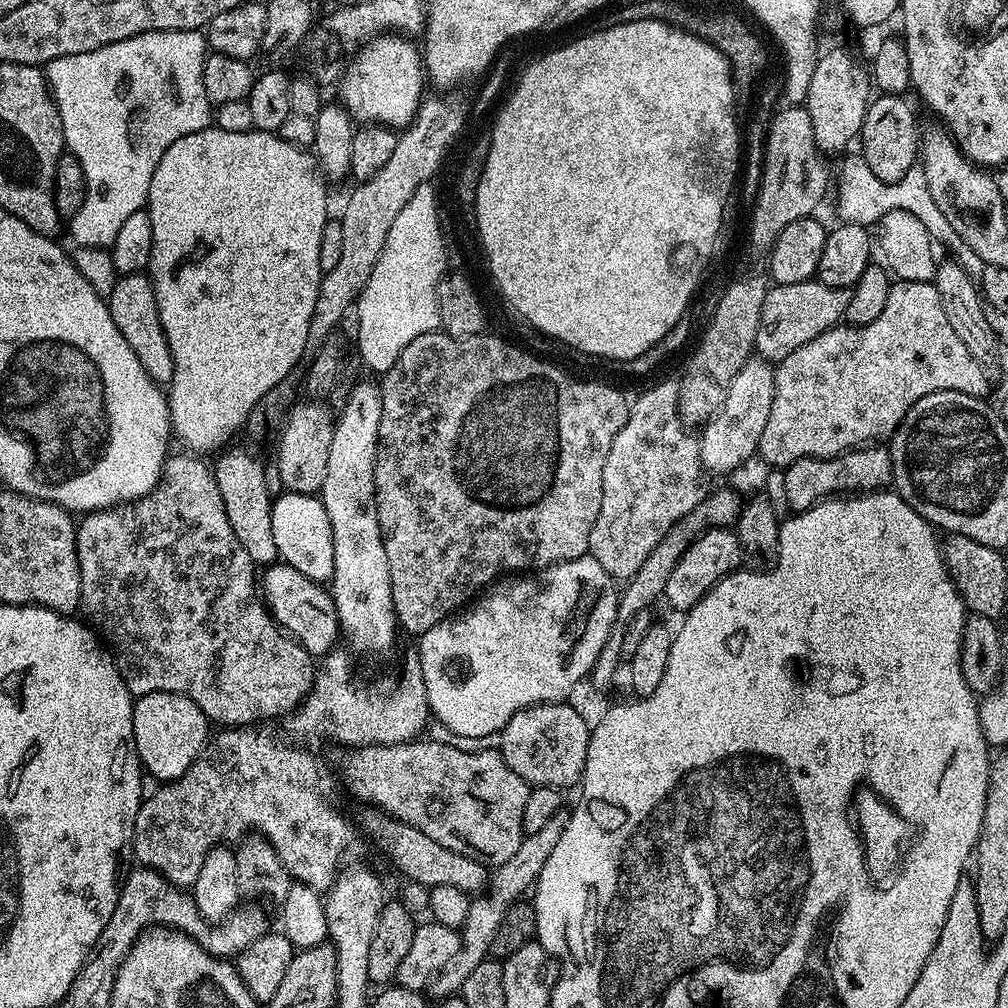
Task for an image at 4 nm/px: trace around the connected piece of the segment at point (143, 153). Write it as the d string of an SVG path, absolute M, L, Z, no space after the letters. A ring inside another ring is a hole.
M203 31L143 32L134 38L126 38L122 42L107 44L98 50L90 50L86 54L70 54L62 58L54 58L46 65L48 90L52 94L52 100L56 104L58 114L62 118L64 147L80 163L84 175L84 201L80 209L70 218L73 241L76 244L82 246L97 244L100 248L108 248L114 234L121 228L122 222L126 222L126 218L130 218L130 214L141 211L147 205L150 178L154 178L154 170L158 166L158 162L162 162L162 154L166 154L166 150L170 150L170 146L174 146L174 142L178 142L178 138L186 138L186 134L194 134L198 130L209 127L214 116L214 108L206 98L206 86L202 86L205 55L206 36Z

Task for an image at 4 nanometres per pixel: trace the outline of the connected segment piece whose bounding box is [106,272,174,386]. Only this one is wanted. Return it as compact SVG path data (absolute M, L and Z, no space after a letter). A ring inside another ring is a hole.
M144 272L120 276L114 290L110 290L106 303L110 318L114 318L114 326L118 326L122 338L126 338L126 343L129 344L130 350L134 350L138 362L142 362L142 370L146 370L146 374L156 384L171 384L174 378L174 356L170 354L170 342L166 342L166 334L158 318L158 302L154 298L151 279Z

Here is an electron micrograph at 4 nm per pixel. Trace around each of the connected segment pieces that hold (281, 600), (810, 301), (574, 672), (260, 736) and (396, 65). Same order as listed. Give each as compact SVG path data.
M277 562L263 569L258 588L268 611L272 613L272 619L314 658L323 658L327 652L337 647L341 635L340 619L331 591L323 583L298 574L294 566Z
M815 278L769 287L762 302L755 355L761 360L779 362L794 354L794 350L798 350L798 346L806 346L810 338L818 338L818 334L837 327L844 320L844 311L849 302L849 289L826 286Z
M590 554L564 560L560 564L551 564L550 567L533 571L531 574L512 574L507 578L497 579L475 602L469 603L463 610L446 617L442 622L430 626L430 630L426 630L419 637L418 655L422 666L422 678L426 682L426 698L431 715L439 723L454 730L454 734L462 734L466 738L492 738L506 726L506 722L510 722L510 718L514 718L514 714L518 714L524 708L567 701L568 695L575 690L576 683L591 673L595 660L603 650L612 625L616 623L617 601L618 588L612 576L606 574L606 570L602 570L602 562L598 562Z
M240 726L235 730L220 730L220 732L209 739L205 749L200 754L200 759L195 760L190 766L190 770L186 770L186 774L182 774L182 778L170 780L159 785L157 793L149 800L141 803L136 821L134 822L134 834L132 835L131 855L136 856L135 863L137 865L152 868L156 872L160 872L166 877L171 884L185 890L191 889L192 883L198 878L198 872L202 870L202 864L206 862L206 858L210 854L210 850L217 846L223 845L225 842L239 842L249 835L253 830L263 834L272 841L272 849L278 854L278 858L282 862L282 866L292 877L293 881L305 884L317 890L327 890L332 887L332 883L336 881L338 873L341 871L340 855L347 850L352 844L352 824L332 805L332 800L324 791L327 790L328 784L324 781L324 772L320 769L320 764L316 761L316 756L308 748L299 748L296 744L287 744L286 741L280 740L280 736L270 729L264 728L268 726Z
M381 34L367 41L347 61L346 67L343 69L342 75L338 80L341 96L339 96L339 99L353 121L359 122L361 125L378 124L393 130L400 130L416 119L416 112L420 108L420 101L425 95L426 73L422 67L421 49L417 45L415 48L412 44L415 43L411 39L405 38L400 34Z

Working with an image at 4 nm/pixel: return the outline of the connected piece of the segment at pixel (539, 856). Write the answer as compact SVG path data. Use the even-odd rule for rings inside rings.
M564 810L554 814L554 818L550 818L550 822L542 826L542 830L538 830L538 834L525 836L516 853L507 862L495 865L491 869L486 894L469 903L466 922L458 929L460 934L458 954L432 979L430 992L433 992L436 998L455 997L460 991L462 982L466 982L468 975L473 972L474 966L478 966L478 962L489 959L490 942L494 942L494 930L498 930L498 922L502 922L508 906L517 903L523 897L520 895L527 888L529 891L535 885L536 879L542 874L542 866L546 866L546 858L550 858L550 850L554 850L558 838L562 838L562 830L568 818L569 813Z

